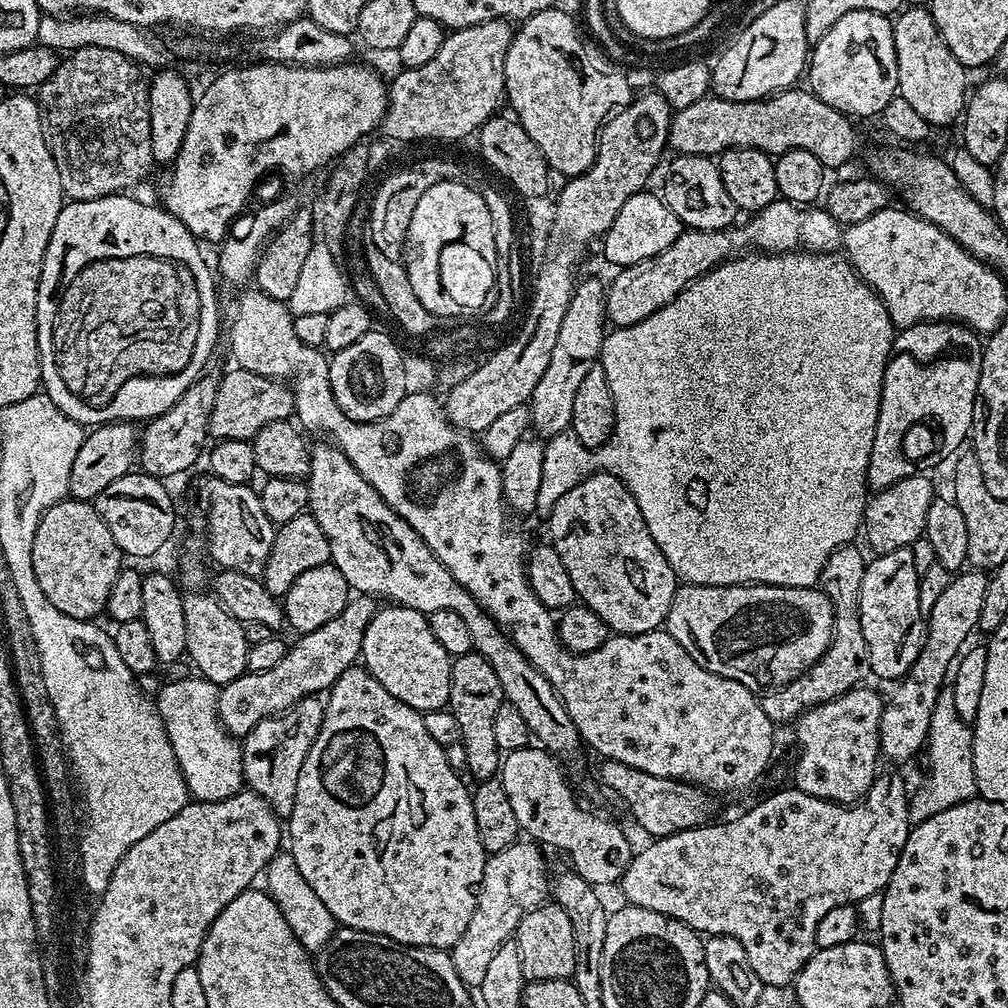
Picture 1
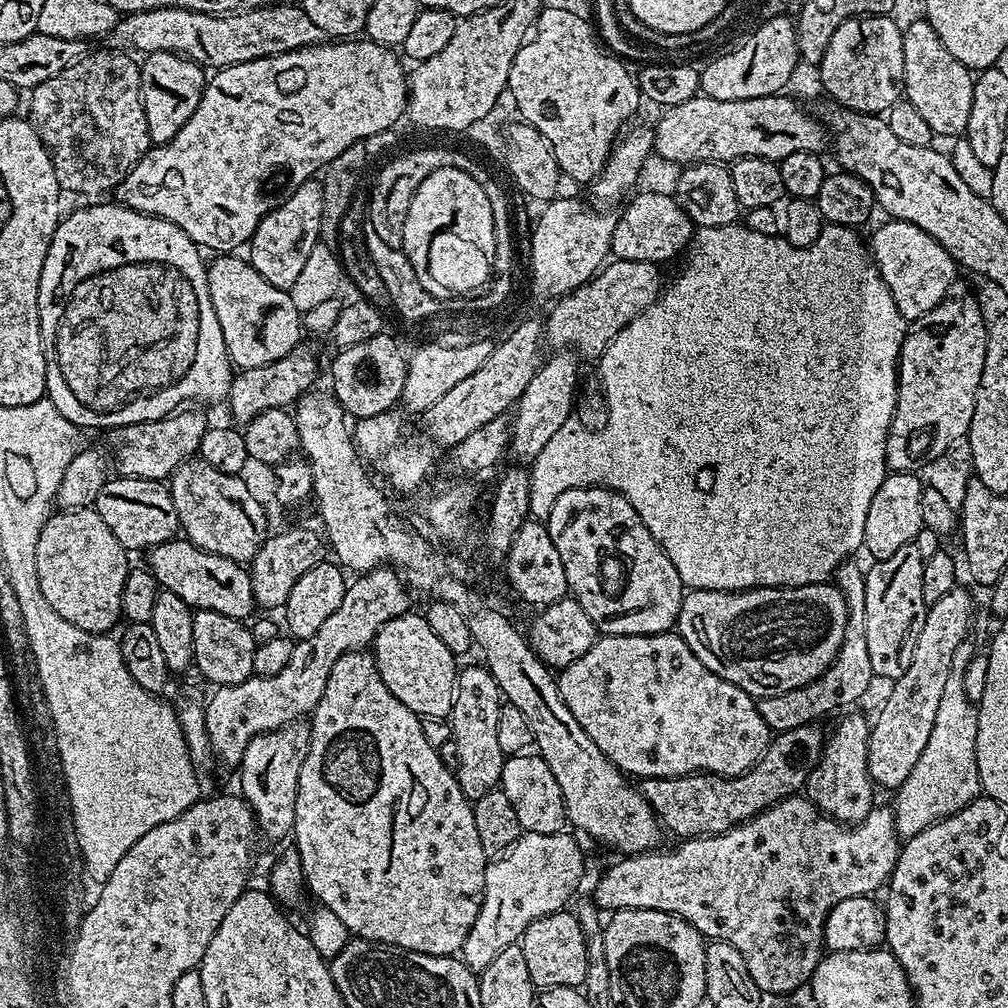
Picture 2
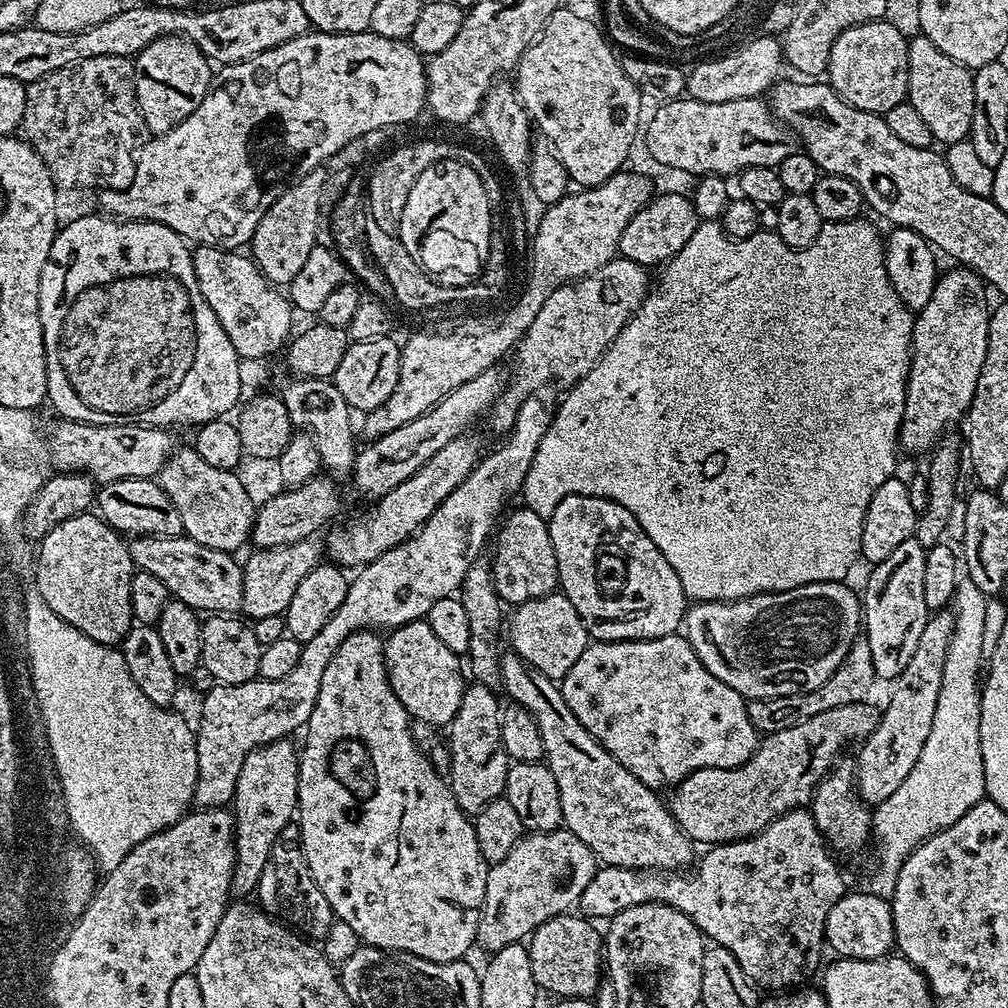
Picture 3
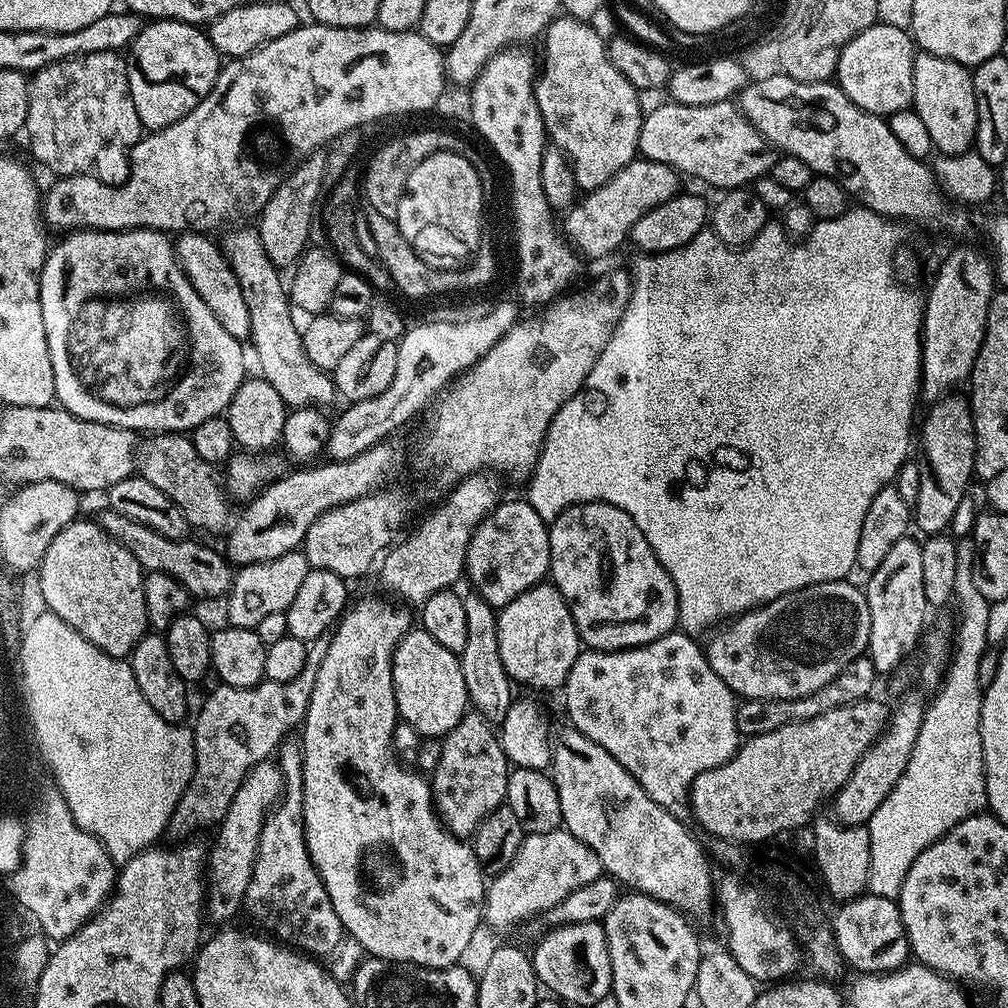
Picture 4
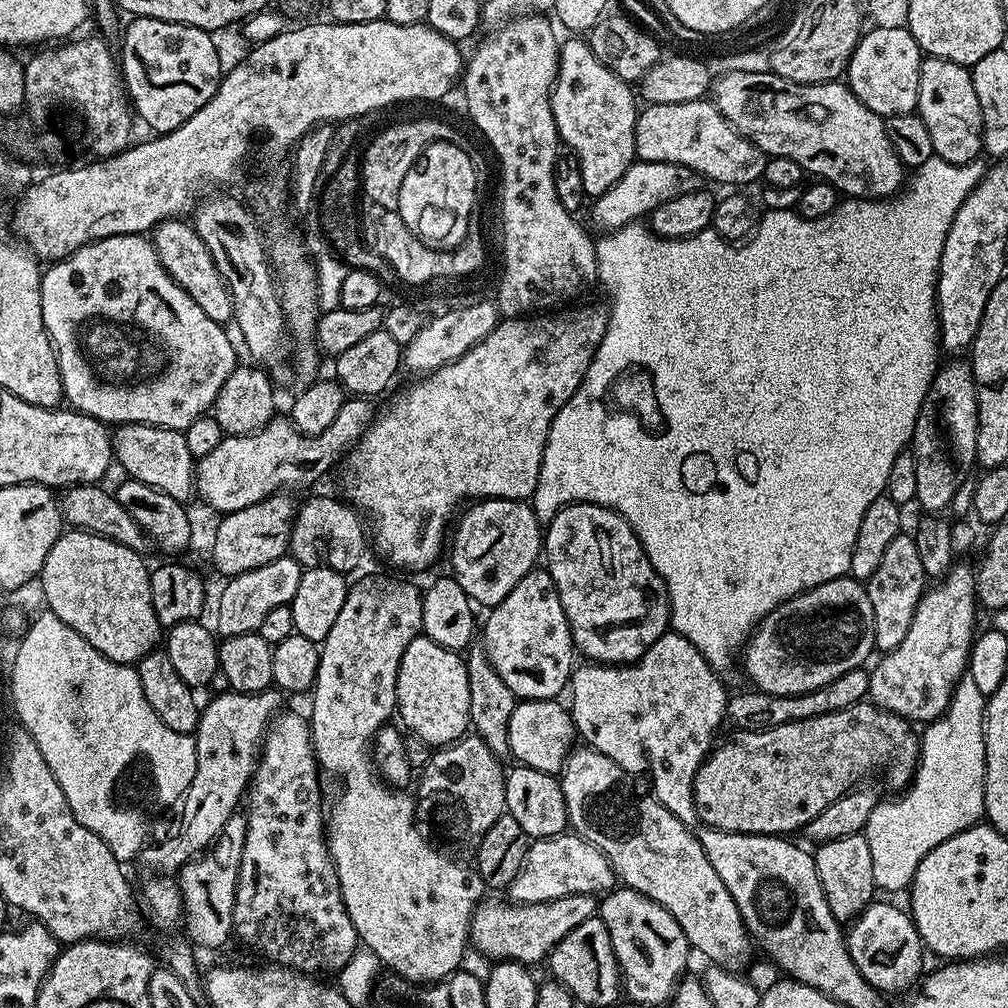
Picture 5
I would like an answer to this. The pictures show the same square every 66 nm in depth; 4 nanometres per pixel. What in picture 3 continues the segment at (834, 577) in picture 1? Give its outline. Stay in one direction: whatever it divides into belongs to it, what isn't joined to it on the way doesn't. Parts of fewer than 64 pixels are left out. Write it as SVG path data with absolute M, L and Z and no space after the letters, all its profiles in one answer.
M861 634L856 637L854 646L846 654L842 666L818 686L818 690L810 690L806 694L794 694L793 696L775 696L769 700L747 701L750 722L755 726L757 733L767 734L778 730L790 730L790 726L798 726L814 714L822 714L826 710L834 710L838 706L850 706L862 704L869 699L872 687L877 687L878 681L874 670L874 657L870 654L870 642L867 636Z

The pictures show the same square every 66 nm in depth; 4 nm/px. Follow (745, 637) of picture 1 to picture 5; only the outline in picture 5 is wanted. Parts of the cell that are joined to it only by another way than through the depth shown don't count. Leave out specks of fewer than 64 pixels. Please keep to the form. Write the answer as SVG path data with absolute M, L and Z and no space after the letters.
M847 575L822 582L779 604L752 629L742 664L744 660L744 672L752 679L753 689L797 696L834 682L846 670L861 667L875 648L874 606L870 606L867 587Z

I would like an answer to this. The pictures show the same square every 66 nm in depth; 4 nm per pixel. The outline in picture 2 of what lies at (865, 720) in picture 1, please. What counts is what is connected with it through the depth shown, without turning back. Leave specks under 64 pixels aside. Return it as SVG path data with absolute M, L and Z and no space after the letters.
M856 710L841 715L836 729L827 733L820 760L808 776L806 795L812 805L825 812L839 824L860 824L874 807L873 780L867 770L867 742L870 729L869 717L859 716Z

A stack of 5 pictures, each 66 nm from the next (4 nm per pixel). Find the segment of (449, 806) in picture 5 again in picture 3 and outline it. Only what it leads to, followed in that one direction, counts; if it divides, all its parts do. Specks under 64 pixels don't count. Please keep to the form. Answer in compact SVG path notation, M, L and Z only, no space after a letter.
M469 683L462 694L462 702L458 714L452 719L450 731L446 736L446 743L452 755L450 770L446 775L448 787L452 790L452 797L456 800L457 806L463 812L475 814L491 802L501 799L505 795L508 786L508 769L510 761L506 750L502 746L502 734L500 733L500 713L502 704L496 701L496 696L491 687L487 684Z

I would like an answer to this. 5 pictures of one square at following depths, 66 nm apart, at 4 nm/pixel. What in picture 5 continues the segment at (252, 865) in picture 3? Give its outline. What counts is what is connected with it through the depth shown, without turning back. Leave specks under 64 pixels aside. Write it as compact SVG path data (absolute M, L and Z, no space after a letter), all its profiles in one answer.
M237 814L228 819L226 826L216 835L210 847L199 858L192 858L179 869L178 883L182 897L182 928L185 928L187 939L197 949L220 948L229 939L233 939L232 919L234 918L234 902L236 901L236 887L240 877L240 862L242 860L242 846L246 842L246 819Z

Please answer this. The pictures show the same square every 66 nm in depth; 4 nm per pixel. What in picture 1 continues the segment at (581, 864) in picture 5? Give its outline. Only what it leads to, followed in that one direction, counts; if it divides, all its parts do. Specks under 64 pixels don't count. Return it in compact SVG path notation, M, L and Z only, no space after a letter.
M517 842L506 850L493 852L484 861L484 877L476 894L474 918L466 926L466 934L450 949L454 970L469 990L479 989L486 974L486 962L498 954L505 940L515 937L518 922L530 910L545 903L550 892L548 864L544 861L541 845L535 842Z

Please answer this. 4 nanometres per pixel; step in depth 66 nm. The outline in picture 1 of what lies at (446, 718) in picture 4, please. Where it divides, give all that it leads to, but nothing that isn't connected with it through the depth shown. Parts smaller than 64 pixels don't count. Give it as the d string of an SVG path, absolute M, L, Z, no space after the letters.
M399 606L384 607L366 626L360 647L363 667L378 678L378 682L382 682L394 698L414 711L423 714L443 709L448 704L452 689L450 670L453 657L448 656L438 643L438 638L434 638L434 630L430 630L425 613Z

